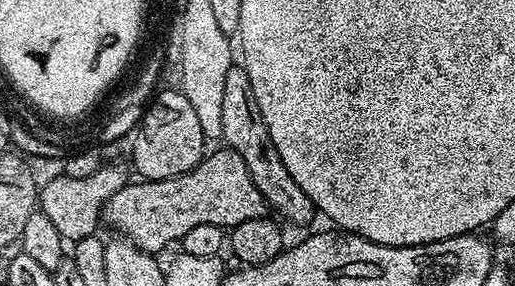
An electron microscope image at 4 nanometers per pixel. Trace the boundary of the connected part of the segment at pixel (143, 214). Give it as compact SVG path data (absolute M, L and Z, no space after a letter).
M229 148L215 150L206 155L202 162L195 165L190 174L183 174L179 178L166 178L156 182L135 180L121 187L103 206L102 221L112 226L112 231L125 236L126 241L133 243L149 254L158 255L159 250L166 248L170 242L178 243L192 228L200 224L217 224L230 228L241 224L245 220L262 218L265 214L265 203L261 192L257 192L257 184L253 184L253 176L249 176L249 168L245 168L245 160L237 156Z

